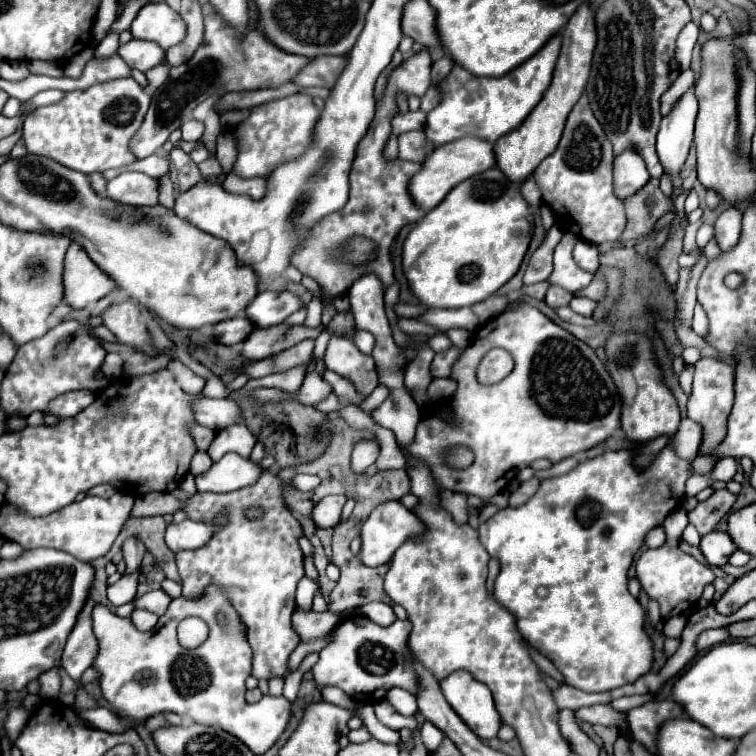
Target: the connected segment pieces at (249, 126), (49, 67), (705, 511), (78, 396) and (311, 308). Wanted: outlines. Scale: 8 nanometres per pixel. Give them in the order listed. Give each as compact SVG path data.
M303 93L273 99L253 107L249 111L249 117L243 119L233 133L237 139L237 161L231 173L243 179L267 177L279 165L301 157L313 143L317 121L319 121L319 109L313 105L311 97Z
M31 61L29 71L37 73L37 75L49 75L49 77L61 77L63 75L61 65L53 63L53 61Z
M727 489L715 491L707 501L701 501L693 511L687 513L689 523L697 527L701 535L707 535L709 531L715 529L715 525L723 519L723 515L733 507L735 499L737 497Z
M93 391L67 393L65 397L59 397L57 401L53 401L53 405L49 405L47 413L57 413L61 417L75 417L83 409L87 409L93 401L95 401L95 393Z
M313 295L313 299L307 305L307 321L305 321L305 325L307 327L319 327L321 325L321 313L323 313L323 305L321 305L319 297Z

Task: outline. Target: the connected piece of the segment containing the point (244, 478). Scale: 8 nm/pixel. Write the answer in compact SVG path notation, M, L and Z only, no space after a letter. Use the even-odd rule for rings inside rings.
M227 453L221 461L213 463L207 473L195 477L197 491L227 493L253 485L261 477L263 469L247 457L237 453Z

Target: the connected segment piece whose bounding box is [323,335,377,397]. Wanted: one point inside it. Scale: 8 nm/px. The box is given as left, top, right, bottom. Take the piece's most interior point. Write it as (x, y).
(342, 356)

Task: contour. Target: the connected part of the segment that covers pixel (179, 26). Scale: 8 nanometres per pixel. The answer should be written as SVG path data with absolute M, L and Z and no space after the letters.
M165 1L147 3L133 19L131 33L135 39L155 41L163 49L171 49L185 37L185 23Z

